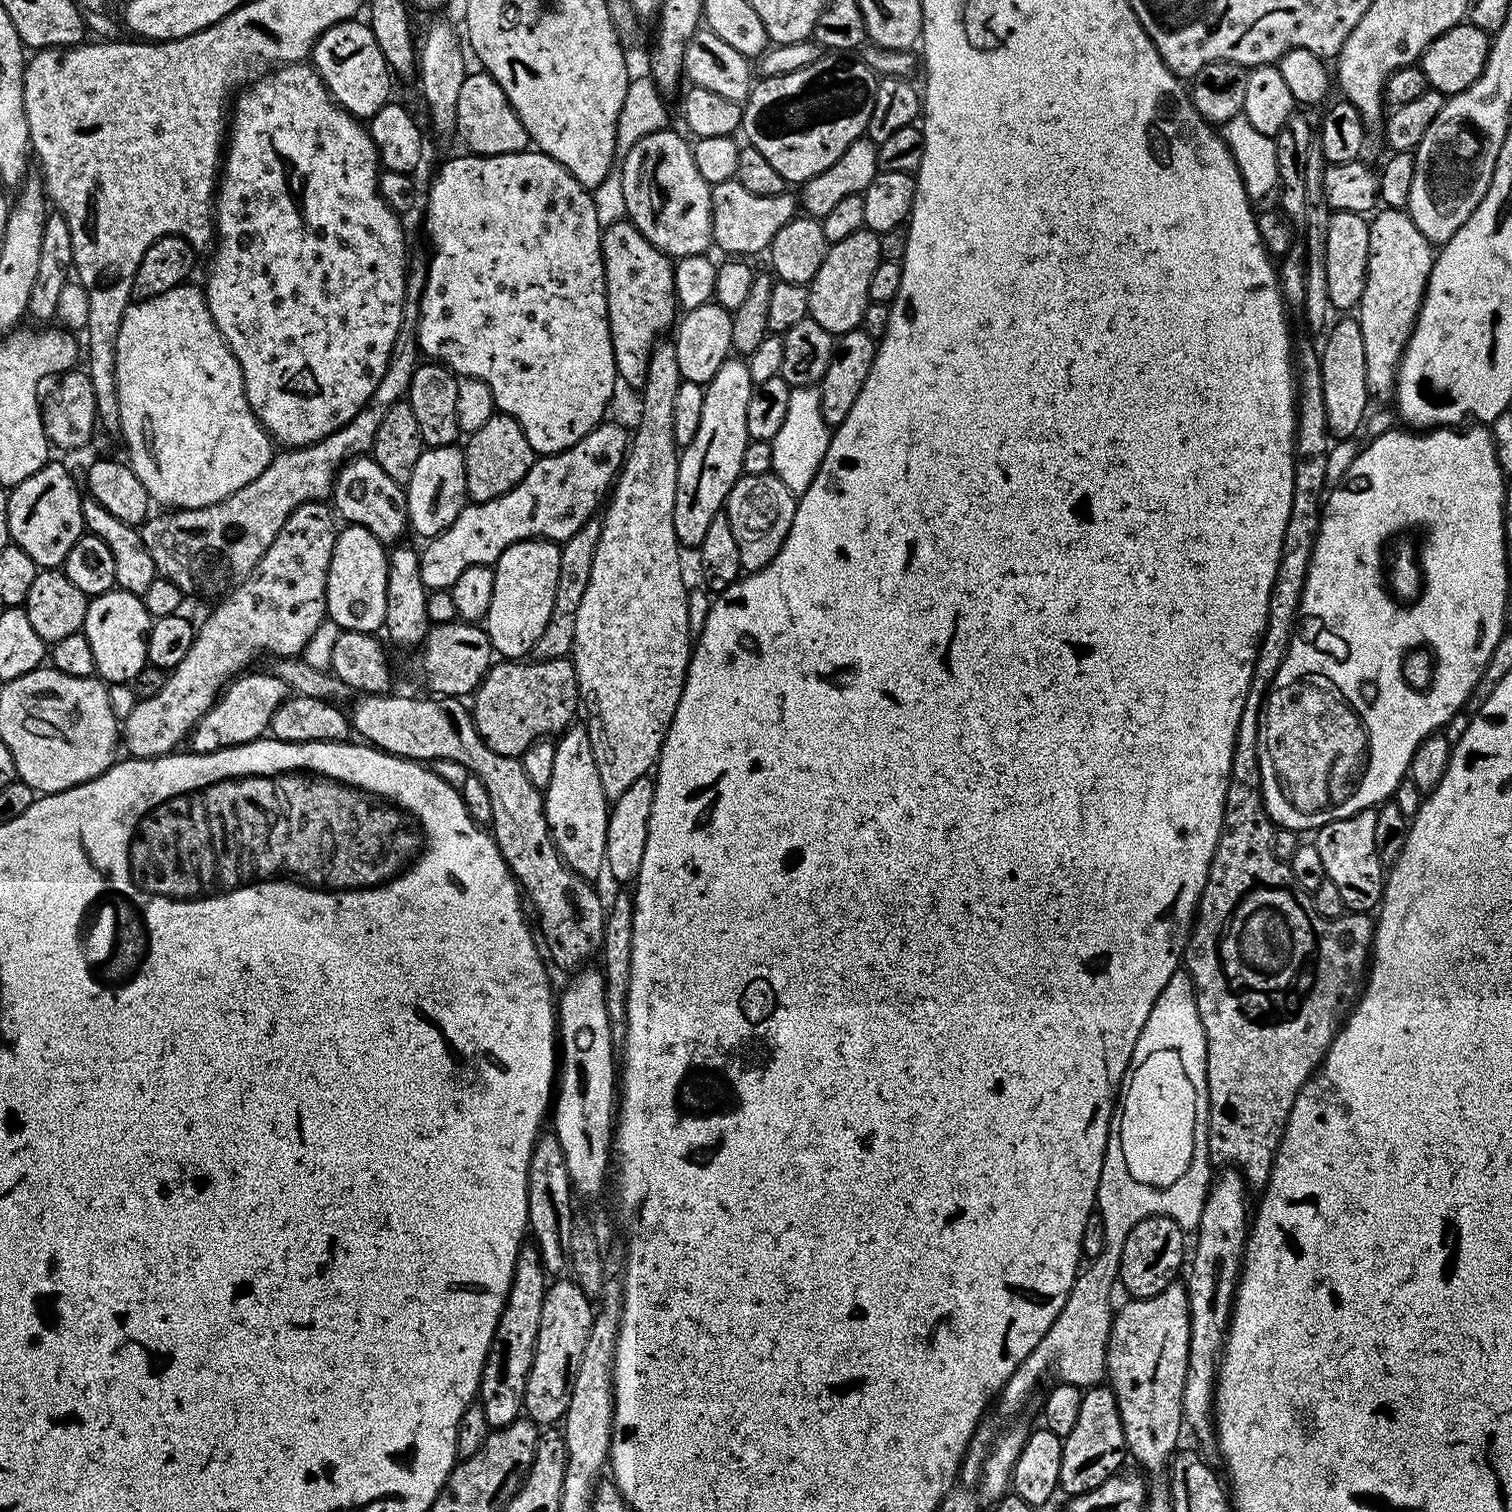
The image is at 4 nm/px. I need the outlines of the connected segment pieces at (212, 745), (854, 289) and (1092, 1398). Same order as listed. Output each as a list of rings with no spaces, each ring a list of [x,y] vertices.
[[[249,670],[236,677],[216,698],[209,712],[201,716],[190,733],[190,748],[194,752],[217,752],[239,744],[249,744],[261,739],[271,729],[274,710],[290,699],[286,682],[275,676],[272,670]]]
[[[865,227],[850,234],[850,238],[842,238],[842,242],[829,244],[826,258],[822,258],[822,266],[818,266],[818,274],[814,274],[811,284],[807,285],[810,319],[834,338],[861,327],[870,309],[870,278],[874,270],[878,270],[880,261],[879,235]]]
[[[1097,1386],[1084,1392],[1082,1406],[1078,1409],[1078,1419],[1074,1430],[1070,1430],[1068,1436],[1063,1437],[1064,1449],[1062,1450],[1062,1470],[1060,1471],[1061,1493],[1068,1492],[1069,1497],[1081,1496],[1106,1482],[1112,1476],[1121,1471],[1120,1463],[1126,1460],[1124,1446],[1124,1431],[1122,1430],[1122,1418],[1118,1414],[1118,1402],[1111,1387]]]

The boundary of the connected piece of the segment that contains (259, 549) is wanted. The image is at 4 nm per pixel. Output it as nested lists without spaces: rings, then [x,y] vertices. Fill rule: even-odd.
[[[428,260],[411,261],[404,277],[404,309],[402,310],[402,322],[398,334],[394,338],[394,346],[390,350],[390,358],[386,366],[386,374],[382,374],[382,382],[378,382],[378,390],[358,410],[358,414],[347,426],[339,428],[334,434],[322,438],[316,444],[307,444],[305,448],[288,448],[287,450],[277,451],[273,455],[272,461],[242,490],[230,494],[222,502],[202,506],[201,508],[182,508],[179,510],[165,511],[165,516],[153,515],[144,521],[140,528],[142,542],[146,542],[146,550],[154,558],[154,566],[157,573],[163,579],[174,582],[181,592],[191,594],[197,592],[200,596],[216,596],[223,598],[228,593],[248,579],[248,575],[258,566],[262,554],[270,550],[274,538],[286,526],[290,514],[298,510],[298,506],[309,502],[324,502],[333,495],[336,486],[336,474],[340,471],[341,464],[347,464],[349,460],[357,456],[369,455],[374,446],[374,434],[378,434],[378,426],[382,426],[382,418],[386,418],[386,412],[390,406],[401,403],[409,395],[412,387],[412,376],[416,372],[422,360],[420,343],[416,337],[416,327],[420,321],[420,299],[426,286],[428,277]]]

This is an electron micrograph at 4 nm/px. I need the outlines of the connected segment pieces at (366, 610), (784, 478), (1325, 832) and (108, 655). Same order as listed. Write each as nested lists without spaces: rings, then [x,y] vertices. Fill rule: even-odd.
[[[348,524],[344,529],[341,527],[336,533],[326,578],[327,619],[345,632],[379,633],[386,618],[387,573],[388,552],[374,534],[357,524]]]
[[[793,388],[790,394],[790,406],[786,406],[786,418],[782,426],[778,426],[778,434],[770,443],[772,445],[771,471],[790,490],[792,495],[800,497],[801,494],[814,482],[816,471],[822,466],[826,458],[828,441],[830,439],[830,426],[822,418],[820,405],[820,389]]]
[[[1362,810],[1350,818],[1338,818],[1315,829],[1314,843],[1318,855],[1326,865],[1327,880],[1334,882],[1345,900],[1348,912],[1367,912],[1379,909],[1384,896],[1385,865],[1378,862],[1378,850],[1374,850],[1375,811]]]
[[[113,590],[89,599],[82,631],[94,650],[94,662],[101,681],[126,684],[144,668],[148,663],[149,627],[150,617],[141,597]]]

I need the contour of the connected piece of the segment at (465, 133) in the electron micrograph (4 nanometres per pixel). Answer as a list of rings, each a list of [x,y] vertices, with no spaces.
[[[483,70],[469,71],[459,89],[457,124],[455,135],[464,139],[469,153],[477,156],[497,156],[498,154],[514,154],[525,151],[530,141],[526,134],[526,126],[518,118],[514,106],[506,98],[502,86],[494,82],[489,72]]]

